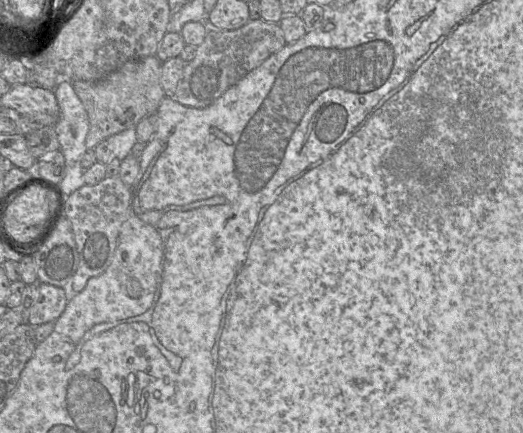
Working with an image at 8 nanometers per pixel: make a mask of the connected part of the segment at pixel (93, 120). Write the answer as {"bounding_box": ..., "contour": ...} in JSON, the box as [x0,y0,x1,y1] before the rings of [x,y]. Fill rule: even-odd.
{"bounding_box":[72,55,165,149],"contour":[[[150,55],[126,62],[101,80],[72,82],[88,114],[87,149],[94,149],[110,136],[135,127],[140,120],[156,113],[165,97],[165,91],[161,85],[162,63],[156,55]]]}

